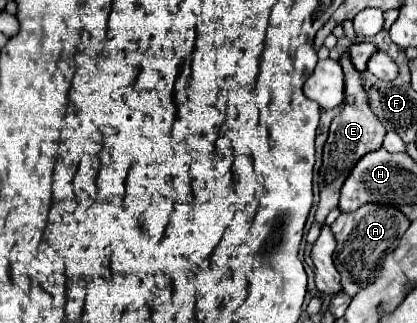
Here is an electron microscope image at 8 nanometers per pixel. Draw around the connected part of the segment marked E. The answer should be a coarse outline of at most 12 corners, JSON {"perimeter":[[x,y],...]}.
{"perimeter":[[341,54],[345,102],[331,122],[315,220],[337,208],[349,170],[379,150],[385,128],[361,74]]}

